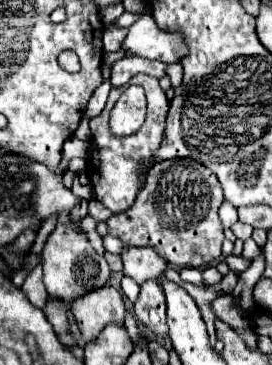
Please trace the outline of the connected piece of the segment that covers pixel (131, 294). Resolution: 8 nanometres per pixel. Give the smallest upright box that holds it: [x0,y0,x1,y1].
[122,277,140,303]

